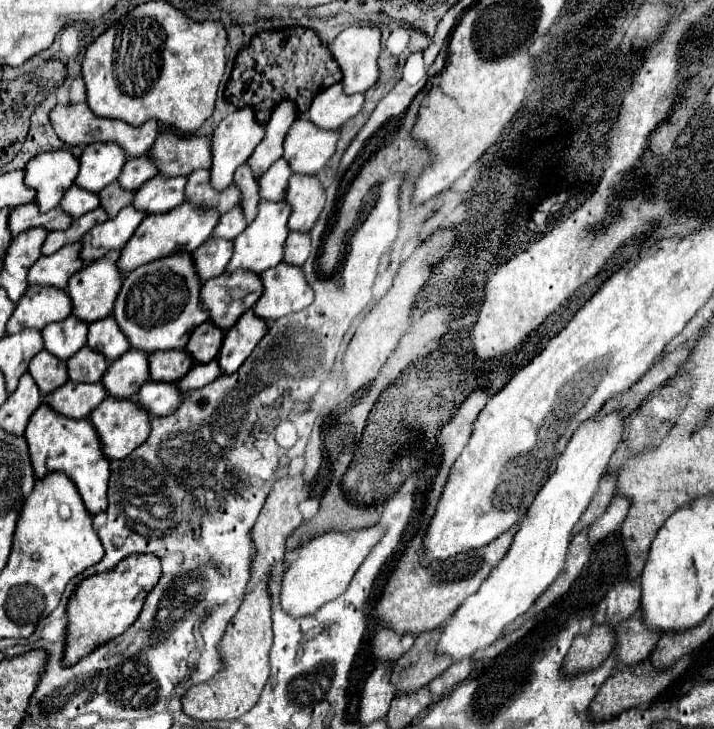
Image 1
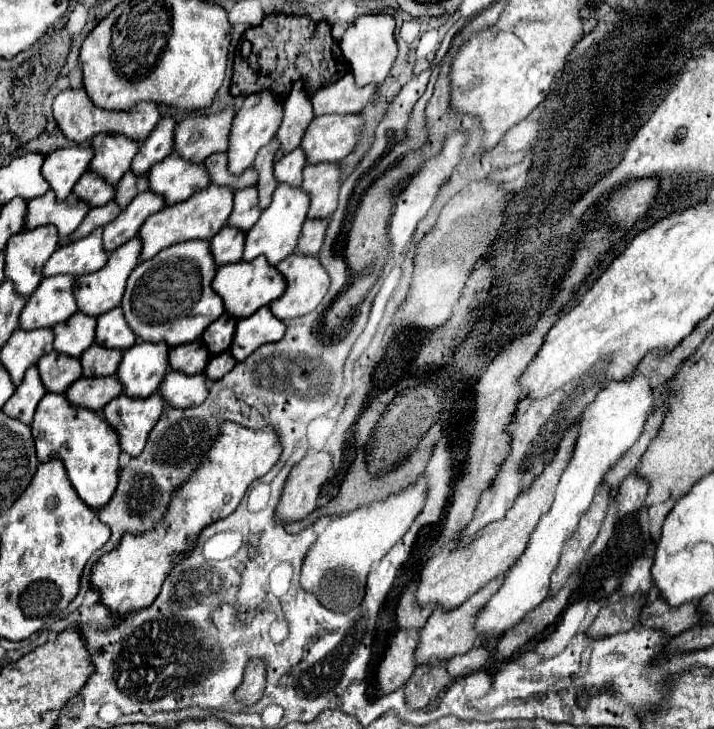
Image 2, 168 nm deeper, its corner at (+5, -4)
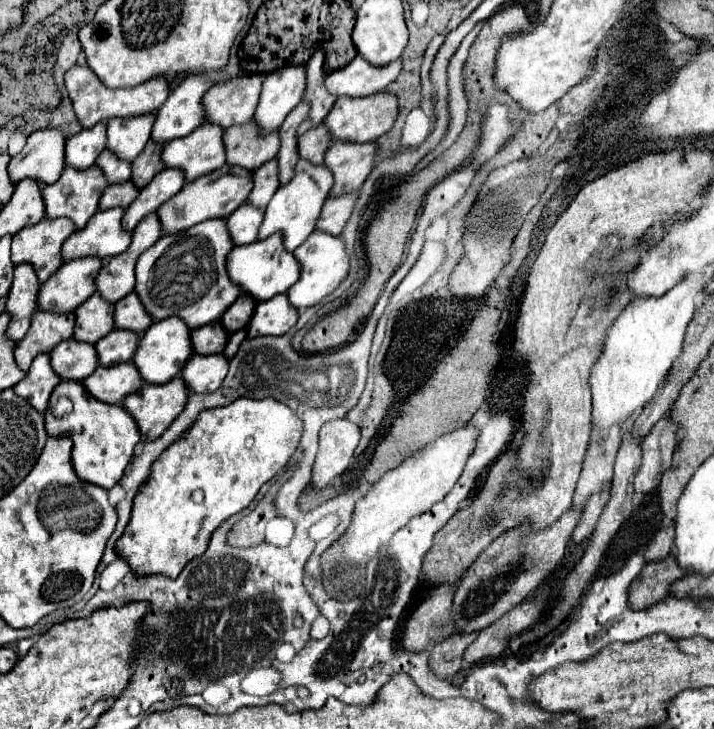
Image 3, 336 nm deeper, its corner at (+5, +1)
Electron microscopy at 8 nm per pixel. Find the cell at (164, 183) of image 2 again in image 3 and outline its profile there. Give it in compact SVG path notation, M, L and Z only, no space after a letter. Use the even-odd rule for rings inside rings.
M202 122L198 130L186 138L176 138L164 146L162 160L168 168L184 170L186 180L200 178L226 164L226 148L222 142L224 128L212 122Z

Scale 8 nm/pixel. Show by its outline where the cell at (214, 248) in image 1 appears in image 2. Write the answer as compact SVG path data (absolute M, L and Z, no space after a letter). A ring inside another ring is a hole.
M222 227L222 231L214 235L214 239L210 239L210 253L218 267L240 261L242 247L244 247L244 233L232 227Z

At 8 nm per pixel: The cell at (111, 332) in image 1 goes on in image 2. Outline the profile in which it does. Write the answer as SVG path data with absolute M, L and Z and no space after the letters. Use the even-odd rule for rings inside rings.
M120 307L108 311L106 315L100 315L96 321L96 343L120 351L126 351L136 343L136 335L130 331L130 327L126 327Z

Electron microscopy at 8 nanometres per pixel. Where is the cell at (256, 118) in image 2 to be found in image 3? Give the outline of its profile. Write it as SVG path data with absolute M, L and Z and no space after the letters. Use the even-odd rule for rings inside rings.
M286 66L286 70L276 70L274 74L264 76L260 102L254 114L254 120L260 124L262 132L266 134L280 128L284 118L290 114L290 110L302 100L304 92L306 92L306 66Z

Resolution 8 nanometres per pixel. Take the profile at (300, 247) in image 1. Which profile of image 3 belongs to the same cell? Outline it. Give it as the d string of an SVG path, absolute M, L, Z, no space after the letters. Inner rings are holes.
M352 192L352 194L328 198L326 206L322 208L322 218L318 220L318 230L328 230L328 234L340 236L340 232L344 230L350 214L354 210L358 196L360 196L358 192Z

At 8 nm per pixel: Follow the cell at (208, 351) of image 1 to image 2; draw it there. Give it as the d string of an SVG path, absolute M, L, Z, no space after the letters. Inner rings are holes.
M226 313L220 315L220 319L216 319L210 327L206 327L206 331L202 333L202 343L206 345L210 355L218 355L230 349L234 327L236 327L236 319L230 319L230 315Z

